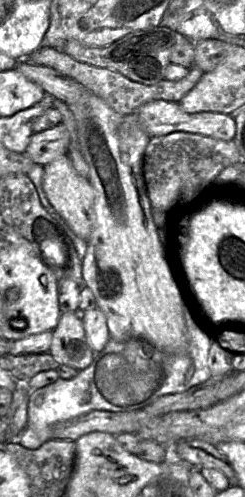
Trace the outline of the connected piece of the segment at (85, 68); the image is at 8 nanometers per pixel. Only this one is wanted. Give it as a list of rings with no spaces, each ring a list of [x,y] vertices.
[[[160,25],[131,32],[106,46],[88,46],[77,40],[67,40],[62,51],[49,46],[40,46],[26,60],[52,67],[72,77],[88,91],[103,99],[115,111],[128,115],[135,113],[139,107],[148,102],[156,100],[179,102],[201,79],[204,72],[195,66],[190,68],[188,74],[181,80],[165,79],[173,47],[181,40],[184,40],[183,35]]]

